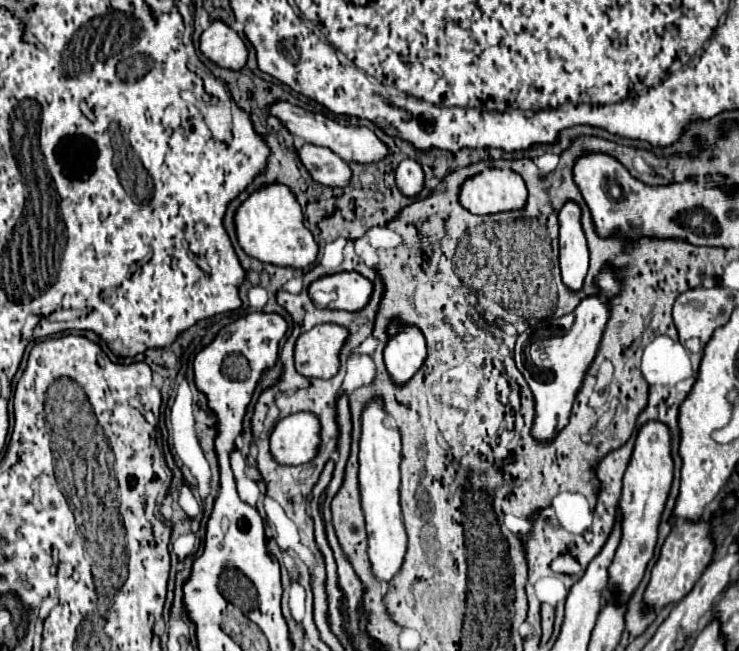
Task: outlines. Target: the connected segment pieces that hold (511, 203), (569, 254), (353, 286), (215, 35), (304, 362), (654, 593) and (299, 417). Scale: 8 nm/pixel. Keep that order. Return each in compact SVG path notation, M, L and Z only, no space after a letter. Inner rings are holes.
M486 169L462 185L460 203L474 215L520 211L526 207L524 179L506 169Z
M570 201L558 213L560 219L560 269L570 291L580 291L588 273L588 245L580 225L580 207Z
M344 271L314 281L310 285L310 295L316 291L334 293L334 303L326 303L326 309L356 313L368 305L374 291L374 283L356 271Z
M214 21L200 37L202 53L216 65L232 71L242 71L248 61L248 49L242 39L226 23Z
M318 325L300 335L296 347L296 369L306 377L330 379L340 369L340 351L350 331L342 325Z
M678 519L674 523L668 539L664 541L660 557L652 569L650 583L644 591L644 609L658 611L658 609L666 607L668 603L676 603L682 597L686 597L692 591L694 583L704 573L704 569L708 567L708 563L712 559L712 551L714 551L714 543L710 539L710 523L706 519L702 519L698 523Z
M302 411L278 421L270 435L270 451L282 465L304 465L318 455L320 419Z

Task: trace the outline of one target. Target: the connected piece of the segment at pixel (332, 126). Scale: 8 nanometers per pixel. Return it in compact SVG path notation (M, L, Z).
M280 101L280 103L274 103L272 107L272 113L278 115L278 119L282 119L288 127L288 131L292 135L296 135L298 139L306 141L306 143L312 143L312 145L322 145L322 147L328 147L332 149L336 155L340 155L346 163L376 163L380 159L384 159L388 155L388 147L374 135L374 131L370 131L368 127L344 127L332 119L328 119L326 115L320 115L320 113L310 113L310 111L304 111L300 107L294 107L286 101Z

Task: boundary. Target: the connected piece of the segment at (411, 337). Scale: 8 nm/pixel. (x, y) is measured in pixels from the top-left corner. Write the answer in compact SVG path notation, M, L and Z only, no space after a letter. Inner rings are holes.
M392 323L388 327L390 339L384 351L386 369L394 385L406 385L426 361L426 341L416 327Z

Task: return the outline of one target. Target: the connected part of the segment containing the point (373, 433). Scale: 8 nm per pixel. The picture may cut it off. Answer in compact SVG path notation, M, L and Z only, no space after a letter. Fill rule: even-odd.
M378 399L370 401L362 415L360 437L360 495L368 529L368 555L374 575L388 583L400 569L406 553L406 529L400 515L398 485L400 485L400 433L384 427L384 409Z

